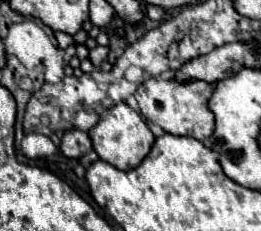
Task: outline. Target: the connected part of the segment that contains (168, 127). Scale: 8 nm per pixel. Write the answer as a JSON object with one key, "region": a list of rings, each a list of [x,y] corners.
{"region":[[[152,77],[138,87],[134,97],[138,99],[142,117],[148,123],[158,125],[172,135],[188,135],[202,143],[208,143],[210,135],[214,133],[212,111],[208,109],[208,101],[210,101],[212,93],[214,93],[214,89],[212,89],[212,83],[208,83],[208,81],[200,81],[200,79],[176,81],[176,79],[154,79]]]}

